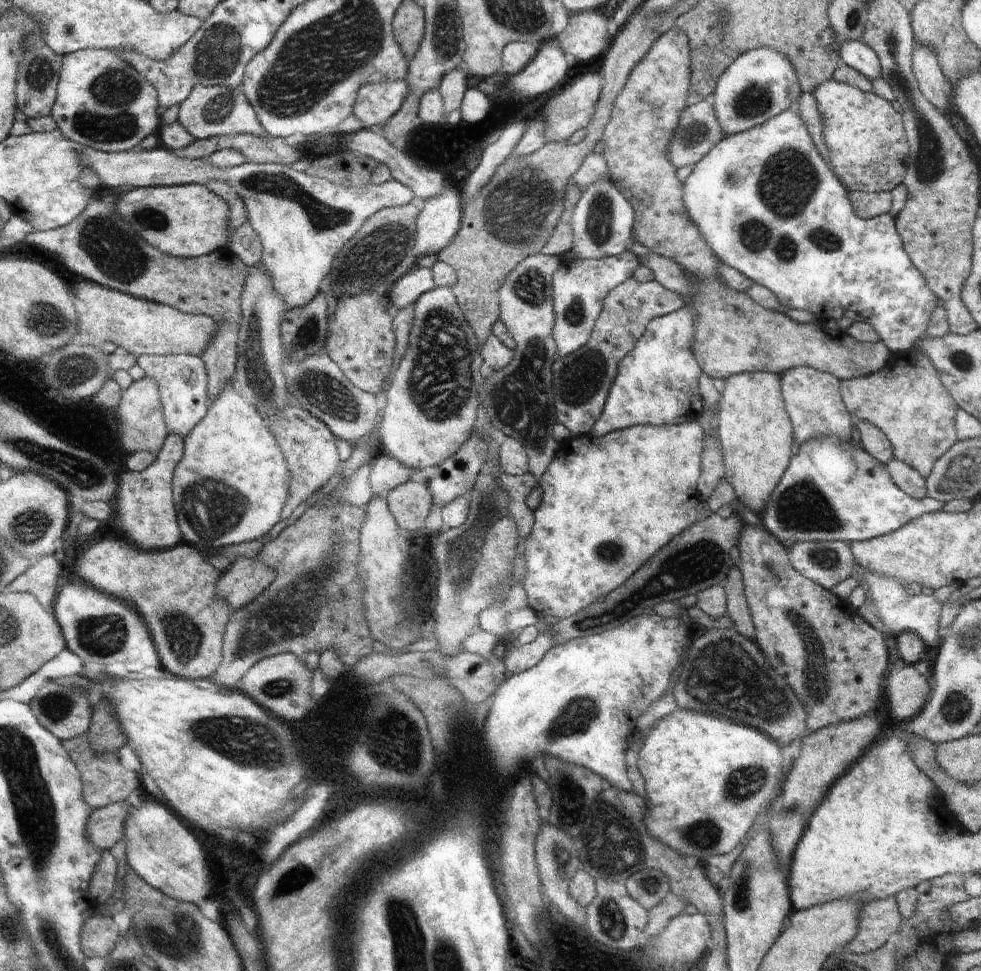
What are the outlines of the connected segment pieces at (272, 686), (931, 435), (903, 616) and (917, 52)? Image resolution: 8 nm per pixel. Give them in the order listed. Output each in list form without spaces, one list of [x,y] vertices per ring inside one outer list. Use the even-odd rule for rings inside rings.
[[[278,653],[252,666],[240,680],[238,689],[282,721],[304,720],[315,703],[312,698],[312,677],[313,671],[308,668],[304,659],[298,659],[292,653]]]
[[[915,347],[908,356],[892,354],[884,368],[870,376],[842,380],[839,395],[852,418],[869,422],[884,432],[892,444],[894,459],[912,466],[925,479],[936,459],[947,456],[950,446],[958,440],[954,420],[956,401],[942,384],[928,356],[920,354]],[[904,358],[918,358],[920,366]]]
[[[866,571],[861,578],[868,596],[865,596],[863,605],[857,608],[857,612],[872,625],[872,628],[878,630],[882,634],[892,634],[897,637],[902,632],[912,632],[924,642],[927,651],[932,651],[934,646],[938,646],[941,642],[938,636],[940,630],[940,612],[942,612],[942,604],[936,600],[934,595],[910,596],[906,592],[905,584],[896,578],[890,576],[882,576],[876,572]]]
[[[915,42],[912,68],[926,100],[944,115],[952,105],[951,83],[942,74],[942,68],[938,64],[936,54],[930,48]]]

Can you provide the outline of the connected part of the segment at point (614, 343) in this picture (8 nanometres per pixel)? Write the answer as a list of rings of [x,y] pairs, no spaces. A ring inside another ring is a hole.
[[[630,278],[613,288],[604,299],[602,312],[595,322],[588,342],[568,356],[559,356],[552,364],[557,422],[568,428],[572,436],[590,434],[594,423],[602,414],[608,392],[618,374],[620,360],[634,348],[651,320],[677,311],[685,304],[685,298],[664,288],[656,280],[641,283]]]

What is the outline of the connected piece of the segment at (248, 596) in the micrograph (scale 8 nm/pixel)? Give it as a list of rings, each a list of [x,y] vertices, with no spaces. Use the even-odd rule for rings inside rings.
[[[237,556],[216,584],[216,594],[228,602],[231,610],[256,600],[272,584],[275,572],[257,557]]]

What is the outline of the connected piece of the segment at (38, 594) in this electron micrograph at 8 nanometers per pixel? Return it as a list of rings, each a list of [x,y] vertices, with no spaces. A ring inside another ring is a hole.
[[[44,555],[32,562],[32,566],[9,584],[6,591],[30,593],[52,613],[56,593],[59,591],[60,572],[62,558],[59,555]]]

